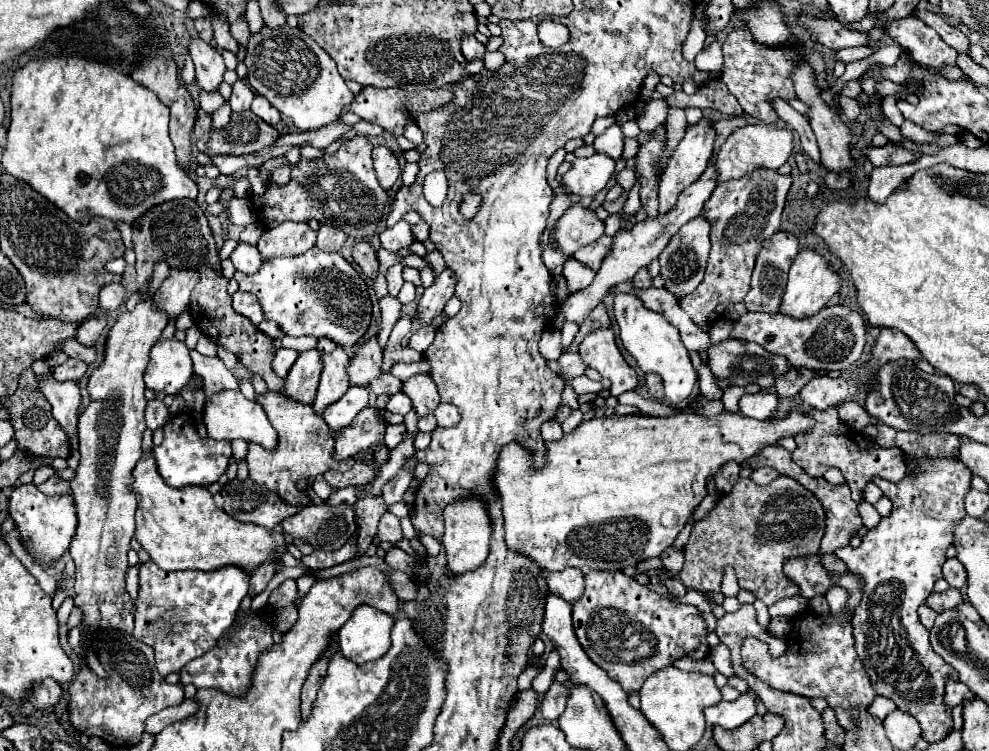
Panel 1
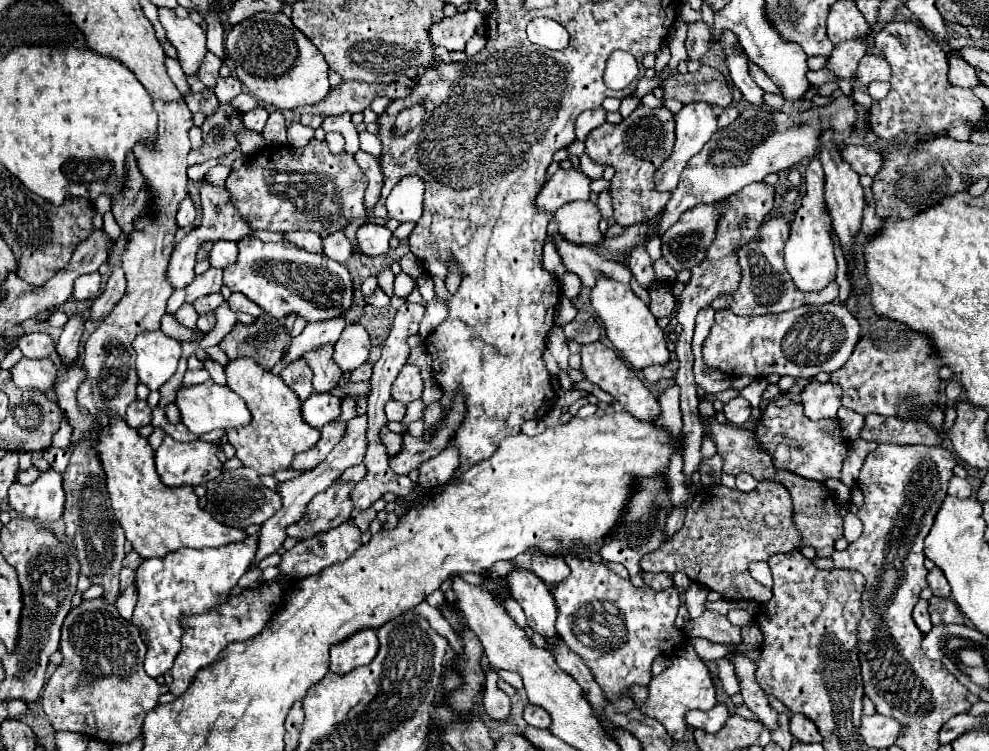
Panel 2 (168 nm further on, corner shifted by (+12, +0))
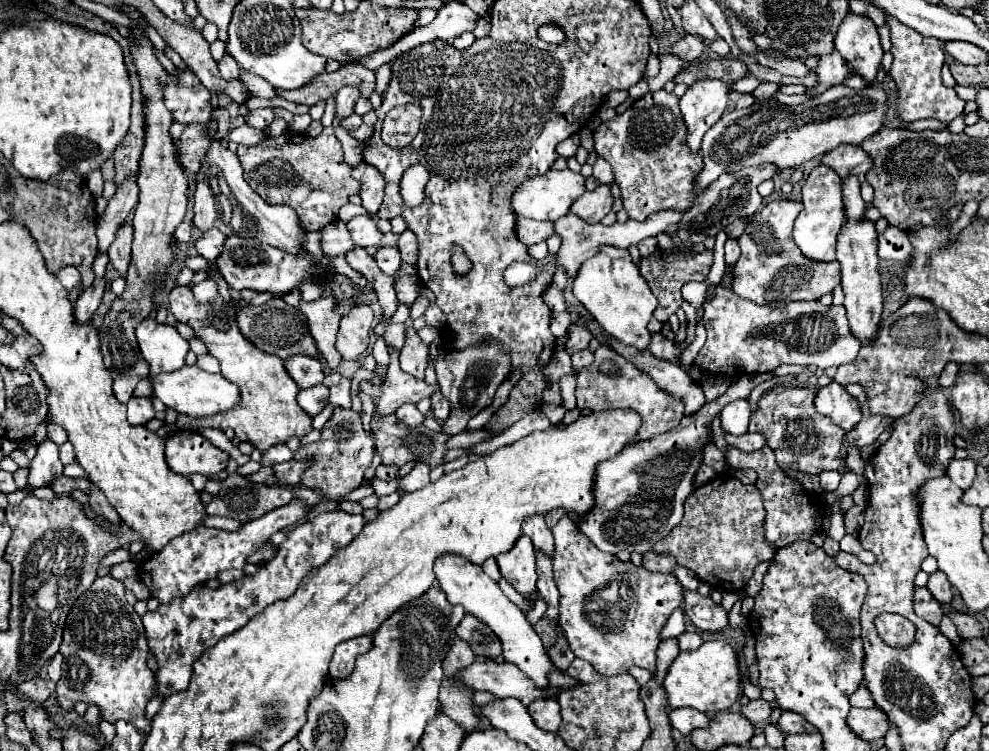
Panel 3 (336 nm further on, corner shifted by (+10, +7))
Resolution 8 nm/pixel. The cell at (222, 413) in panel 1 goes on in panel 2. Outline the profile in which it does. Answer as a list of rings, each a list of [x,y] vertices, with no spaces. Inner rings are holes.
[[[214,380],[178,388],[174,404],[180,410],[182,424],[186,424],[186,428],[194,434],[206,434],[206,432],[212,432],[218,428],[222,428],[222,430],[238,428],[238,426],[250,424],[250,420],[252,420],[252,416],[246,408],[246,402],[236,392],[232,392],[228,386],[220,386]]]

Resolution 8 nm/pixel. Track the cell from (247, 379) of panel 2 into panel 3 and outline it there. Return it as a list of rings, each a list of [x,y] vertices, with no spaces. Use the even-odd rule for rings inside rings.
[[[174,287],[170,291],[170,311],[180,323],[186,323],[196,331],[198,339],[204,341],[210,353],[220,361],[222,375],[228,381],[236,383],[242,393],[240,405],[232,411],[218,413],[208,419],[192,419],[180,415],[176,421],[180,429],[232,429],[240,441],[248,441],[260,451],[268,451],[274,445],[284,445],[292,437],[302,439],[314,429],[312,417],[306,415],[296,403],[296,395],[300,389],[284,369],[284,361],[280,357],[258,351],[250,341],[242,337],[236,325],[236,311],[228,307],[220,295],[210,303],[198,303],[188,287]]]

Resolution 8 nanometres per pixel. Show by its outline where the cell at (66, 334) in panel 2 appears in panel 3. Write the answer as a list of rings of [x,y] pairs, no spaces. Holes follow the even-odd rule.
[[[96,279],[78,299],[76,299],[76,309],[74,309],[74,321],[76,325],[86,325],[98,305],[102,303],[102,293],[106,289],[106,279]]]

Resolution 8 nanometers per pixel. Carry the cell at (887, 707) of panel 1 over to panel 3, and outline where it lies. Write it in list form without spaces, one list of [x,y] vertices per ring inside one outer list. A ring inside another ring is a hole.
[[[860,685],[858,691],[850,697],[850,705],[852,705],[852,707],[864,707],[864,709],[870,709],[870,707],[874,707],[874,699],[870,697],[870,691],[868,691],[864,685]]]

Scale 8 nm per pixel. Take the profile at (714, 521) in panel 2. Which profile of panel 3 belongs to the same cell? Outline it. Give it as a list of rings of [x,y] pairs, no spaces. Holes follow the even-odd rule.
[[[722,473],[692,491],[684,505],[684,519],[654,549],[676,557],[678,565],[694,571],[712,589],[738,593],[748,585],[754,567],[768,561],[768,553],[776,553],[764,537],[764,519],[766,509],[758,487],[744,485],[734,475]]]

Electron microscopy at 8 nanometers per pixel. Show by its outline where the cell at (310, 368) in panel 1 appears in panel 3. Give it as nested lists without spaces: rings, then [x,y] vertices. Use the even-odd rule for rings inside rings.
[[[294,355],[284,361],[286,371],[296,381],[300,389],[308,389],[314,385],[320,385],[324,379],[324,371],[320,367],[320,359],[308,357],[308,355]]]

